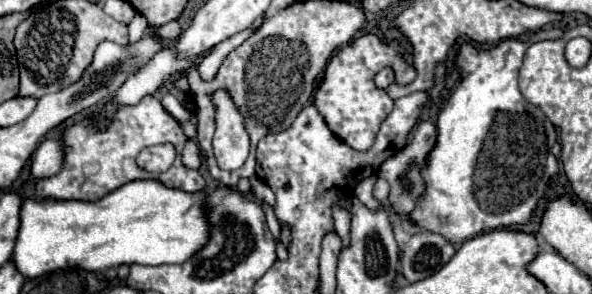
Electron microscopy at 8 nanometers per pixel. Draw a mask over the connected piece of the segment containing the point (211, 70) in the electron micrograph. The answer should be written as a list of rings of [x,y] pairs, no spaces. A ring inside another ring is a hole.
[[[259,17],[259,21],[255,21],[255,25],[251,25],[251,29],[245,29],[243,33],[237,33],[235,37],[229,37],[227,41],[219,43],[211,53],[207,53],[207,57],[203,57],[203,61],[197,65],[201,79],[211,81],[211,79],[217,75],[223,59],[225,59],[233,49],[237,49],[237,47],[253,33],[253,29],[257,29],[261,23],[263,23],[263,17]]]

